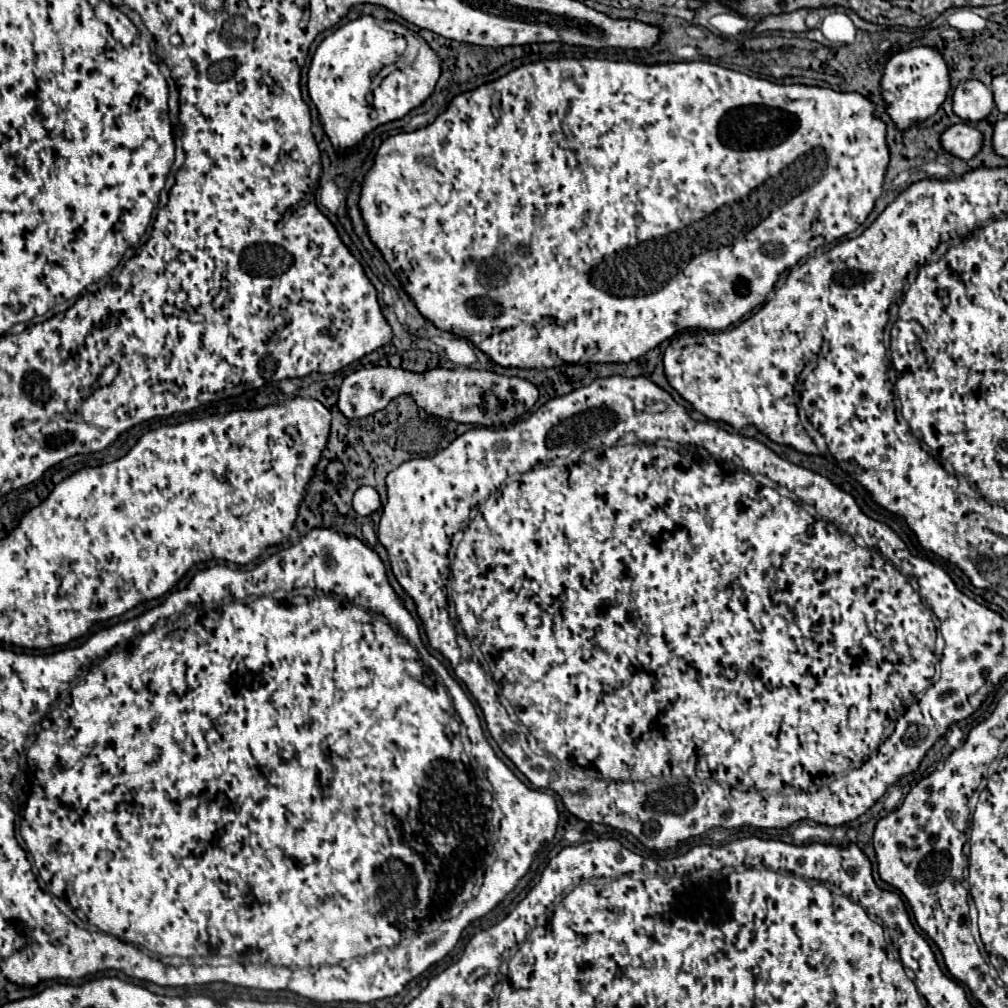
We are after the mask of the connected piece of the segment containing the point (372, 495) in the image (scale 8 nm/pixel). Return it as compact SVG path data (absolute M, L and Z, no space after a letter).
M358 487L352 499L352 507L358 515L370 515L380 507L380 495L374 487Z

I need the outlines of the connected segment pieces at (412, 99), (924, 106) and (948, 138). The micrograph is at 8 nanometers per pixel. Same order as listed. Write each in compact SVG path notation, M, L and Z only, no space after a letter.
M370 15L346 23L342 29L330 33L316 49L310 69L308 69L308 93L316 105L326 135L330 137L336 151L356 147L366 133L374 127L400 119L434 91L440 77L440 59L426 45L426 41L414 31L402 27L396 21L378 21Z
M914 47L896 53L884 69L882 77L882 97L890 103L888 115L898 125L898 129L908 129L916 121L924 121L934 115L946 101L950 91L950 73L942 53L936 47Z
M968 123L952 125L942 135L942 147L960 159L972 159L980 151L982 141L984 135Z

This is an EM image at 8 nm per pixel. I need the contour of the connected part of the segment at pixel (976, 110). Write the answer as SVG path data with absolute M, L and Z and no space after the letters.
M968 79L954 89L954 113L964 121L982 121L994 107L992 91L976 79Z

